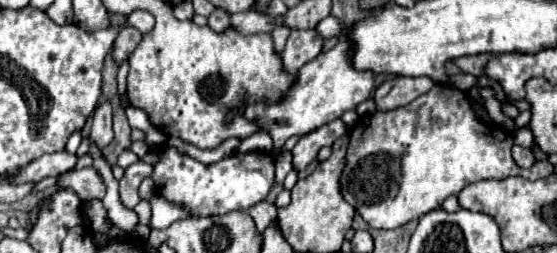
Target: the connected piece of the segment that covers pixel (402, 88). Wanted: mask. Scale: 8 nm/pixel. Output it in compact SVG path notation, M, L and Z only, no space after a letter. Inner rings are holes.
M394 77L384 81L374 91L376 111L392 111L412 103L416 97L430 91L434 81L430 77Z

